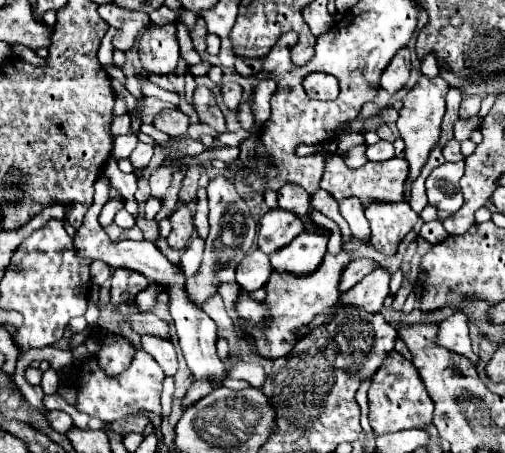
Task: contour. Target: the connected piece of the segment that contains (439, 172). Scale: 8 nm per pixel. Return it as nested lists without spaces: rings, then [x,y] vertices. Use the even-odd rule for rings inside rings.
[[[443,163],[431,171],[427,177],[427,197],[439,211],[455,213],[463,205],[463,195],[459,189],[459,179],[465,173],[465,163]]]

